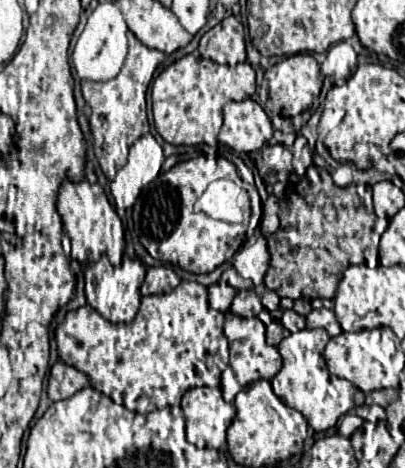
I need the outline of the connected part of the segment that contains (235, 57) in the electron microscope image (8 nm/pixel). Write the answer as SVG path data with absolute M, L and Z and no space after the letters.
M234 16L222 20L200 38L198 52L218 64L234 66L244 62L244 26Z

